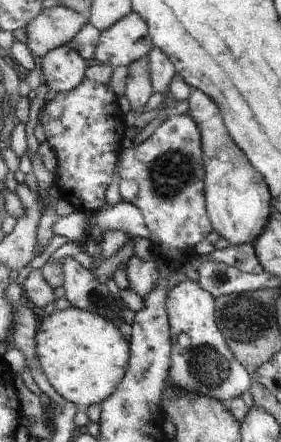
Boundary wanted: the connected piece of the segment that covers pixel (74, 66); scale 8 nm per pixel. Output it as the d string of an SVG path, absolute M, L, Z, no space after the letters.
M65 45L41 58L42 80L48 88L63 93L77 88L87 77L87 62L78 49Z

